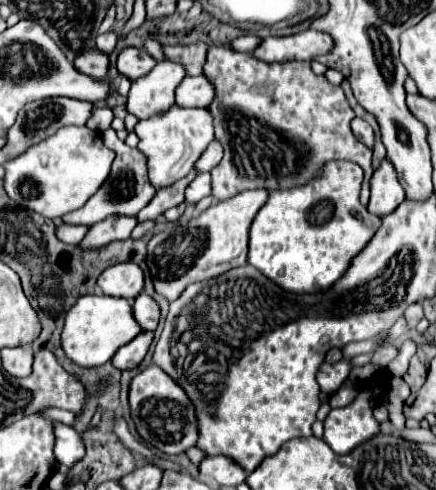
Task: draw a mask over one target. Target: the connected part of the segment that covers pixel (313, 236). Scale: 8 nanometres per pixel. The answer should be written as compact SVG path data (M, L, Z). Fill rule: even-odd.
M336 160L336 162L328 162L324 166L324 172L318 180L310 180L306 186L298 186L298 188L292 188L292 190L274 190L270 192L270 198L268 202L260 208L260 212L256 214L254 222L252 222L252 228L250 228L250 252L248 252L248 262L258 268L264 276L268 276L270 280L274 280L276 284L280 284L284 290L288 292L296 292L296 294L304 294L304 292L324 292L328 288L332 288L332 284L348 270L352 258L368 244L368 240L374 236L376 228L381 226L382 220L377 216L370 214L366 206L360 204L358 200L358 194L360 194L360 184L362 184L362 168L354 162L344 162L344 160Z

